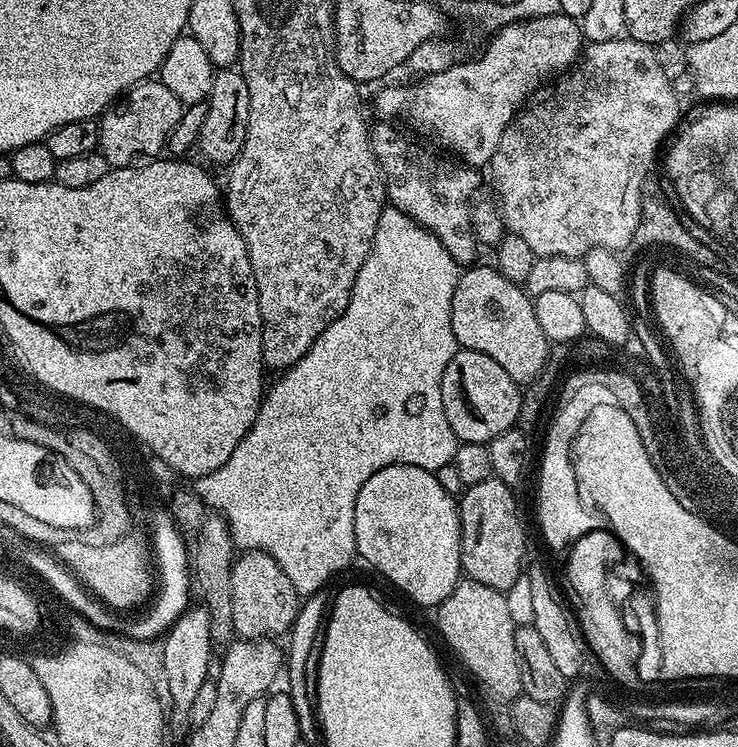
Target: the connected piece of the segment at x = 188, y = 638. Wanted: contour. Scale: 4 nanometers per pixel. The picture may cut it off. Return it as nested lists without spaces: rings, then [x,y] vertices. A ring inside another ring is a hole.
[[[203,606],[185,608],[163,637],[164,649],[160,652],[160,664],[164,667],[164,688],[168,691],[168,700],[172,703],[170,724],[176,728],[187,729],[190,724],[189,712],[194,698],[205,681],[209,679],[208,663],[212,660],[214,645],[210,638],[210,614]]]

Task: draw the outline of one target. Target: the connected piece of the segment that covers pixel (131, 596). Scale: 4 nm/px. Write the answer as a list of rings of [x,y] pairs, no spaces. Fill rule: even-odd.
[[[133,534],[124,535],[110,545],[112,548],[85,549],[84,544],[64,544],[60,548],[59,559],[101,604],[113,610],[139,609],[154,592],[153,553],[145,541],[143,544]]]

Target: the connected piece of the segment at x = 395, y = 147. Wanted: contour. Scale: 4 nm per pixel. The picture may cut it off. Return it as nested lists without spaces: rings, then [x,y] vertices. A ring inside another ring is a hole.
[[[388,122],[373,123],[370,128],[372,149],[384,172],[387,199],[419,223],[431,228],[436,237],[451,250],[457,264],[475,265],[476,228],[472,225],[472,199],[480,188],[481,173],[431,147],[423,148],[411,140],[411,135],[408,137],[403,134],[408,135]]]

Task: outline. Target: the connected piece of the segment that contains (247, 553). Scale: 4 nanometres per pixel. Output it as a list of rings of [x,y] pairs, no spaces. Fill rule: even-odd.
[[[244,550],[232,561],[230,603],[234,605],[235,635],[245,640],[263,640],[283,637],[291,629],[302,600],[269,552]]]

